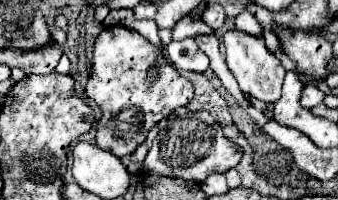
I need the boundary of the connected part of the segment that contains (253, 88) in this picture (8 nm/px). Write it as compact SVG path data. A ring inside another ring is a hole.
M228 30L222 40L226 46L226 64L232 70L232 74L236 76L240 90L258 98L258 100L276 102L280 98L286 70L282 68L280 60L268 52L264 38L262 36L250 36L250 34L238 32L238 30Z

